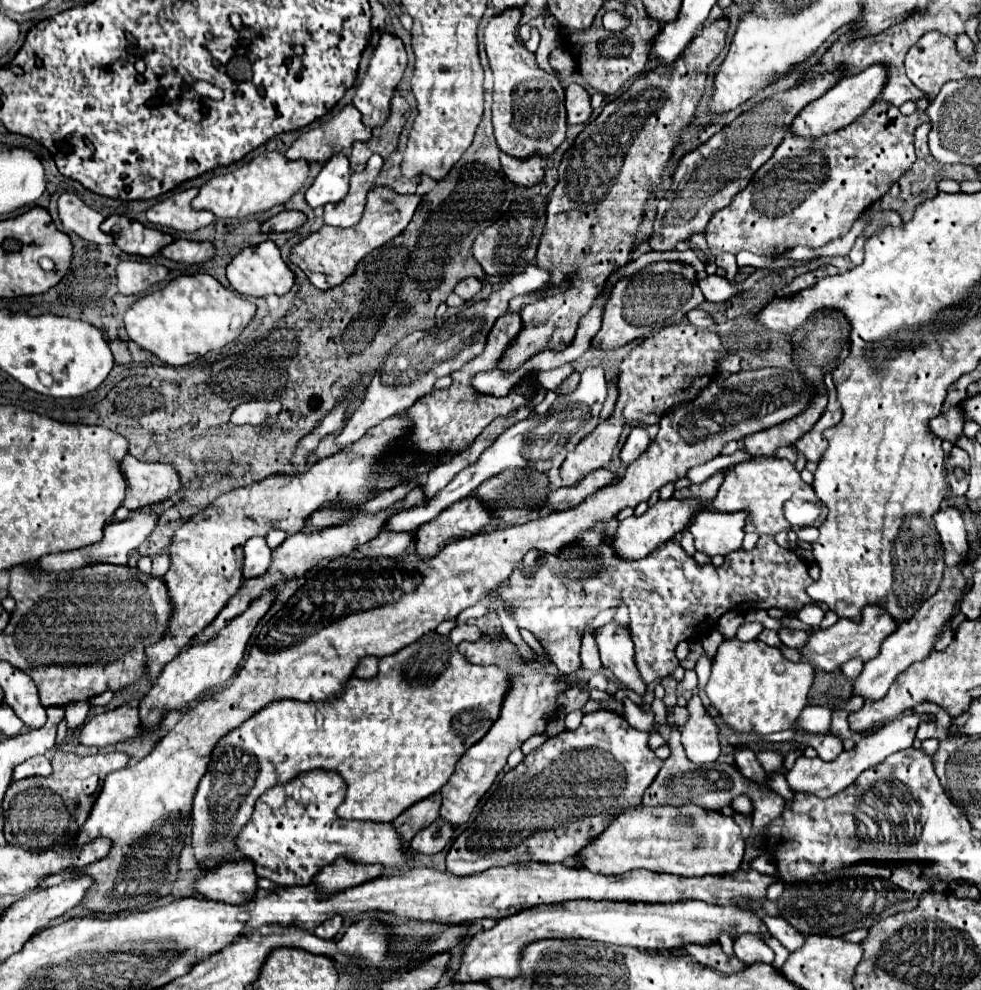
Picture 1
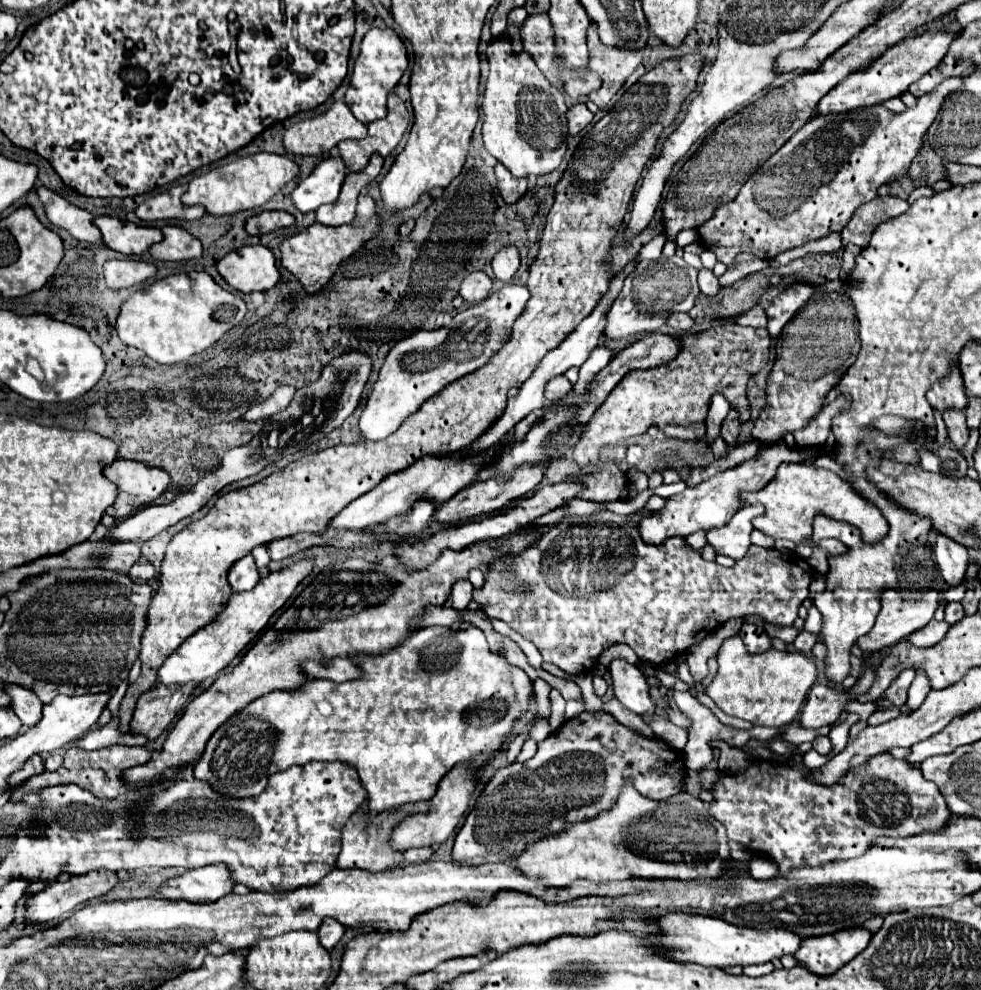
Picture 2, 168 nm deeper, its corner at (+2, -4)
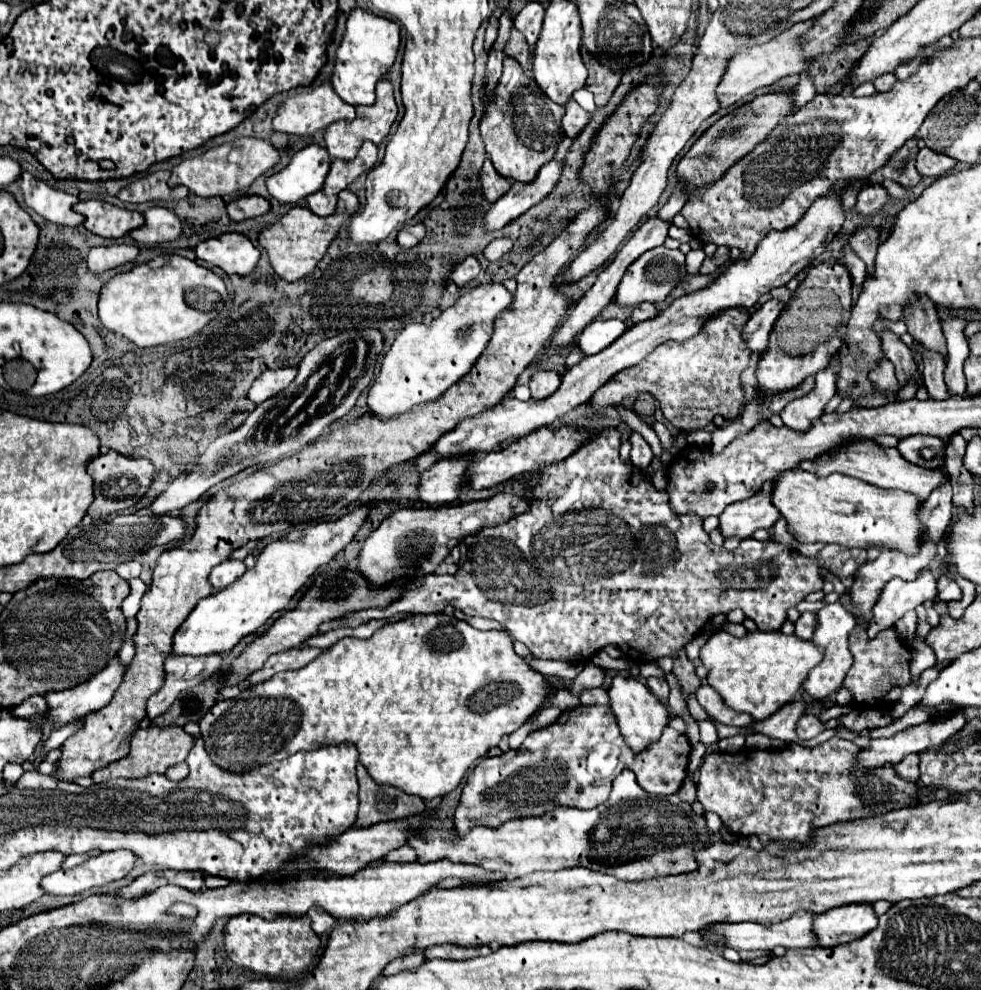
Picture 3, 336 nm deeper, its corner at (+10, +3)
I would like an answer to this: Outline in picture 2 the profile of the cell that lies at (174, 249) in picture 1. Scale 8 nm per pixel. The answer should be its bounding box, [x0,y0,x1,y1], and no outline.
[149,225,201,261]

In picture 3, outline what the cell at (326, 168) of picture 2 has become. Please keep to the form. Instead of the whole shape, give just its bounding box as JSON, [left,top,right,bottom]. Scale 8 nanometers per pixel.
[267,146,331,204]

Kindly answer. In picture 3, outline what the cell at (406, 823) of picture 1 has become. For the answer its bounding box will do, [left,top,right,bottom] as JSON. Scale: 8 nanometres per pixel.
[355,764,425,828]

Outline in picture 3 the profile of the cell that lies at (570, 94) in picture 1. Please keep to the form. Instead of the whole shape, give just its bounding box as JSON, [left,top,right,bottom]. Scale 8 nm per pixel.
[563,98,591,138]

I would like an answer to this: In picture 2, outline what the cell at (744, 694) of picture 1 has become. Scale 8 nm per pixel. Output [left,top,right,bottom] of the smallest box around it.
[707,635,815,727]

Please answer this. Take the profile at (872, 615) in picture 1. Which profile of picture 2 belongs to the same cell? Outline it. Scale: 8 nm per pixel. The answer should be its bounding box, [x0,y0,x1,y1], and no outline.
[857,589,939,653]

